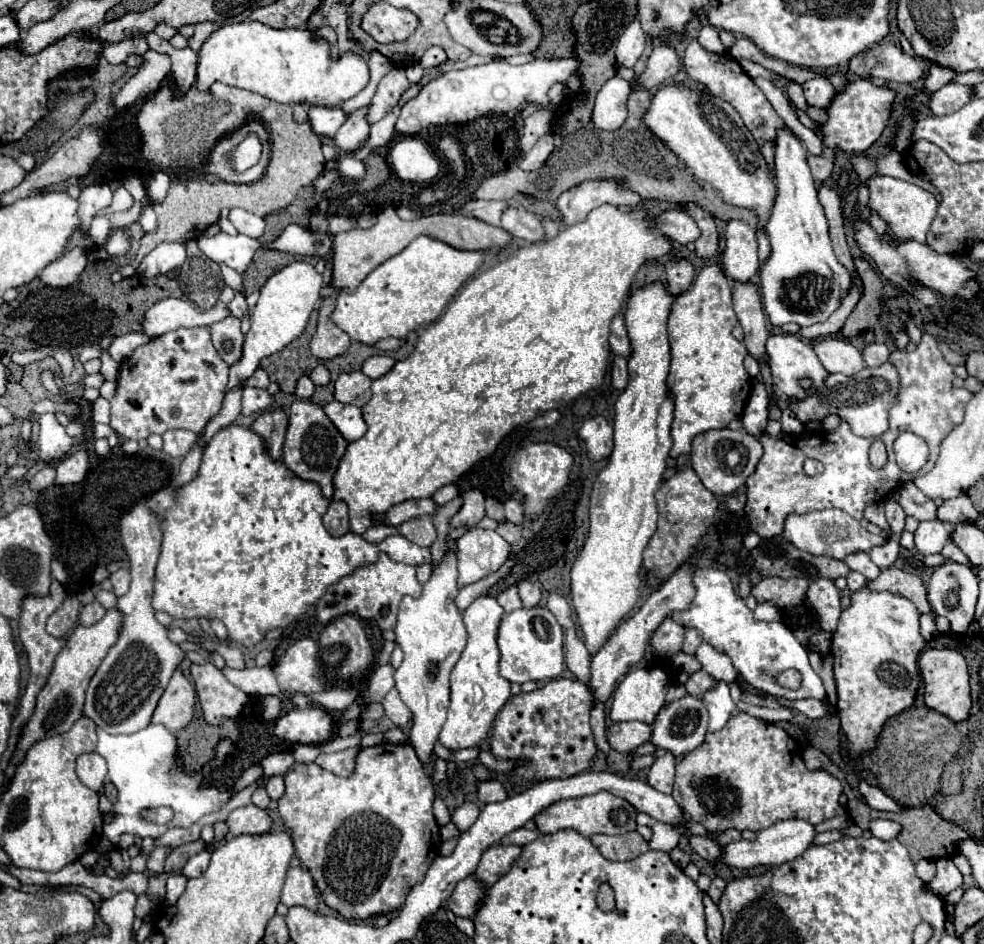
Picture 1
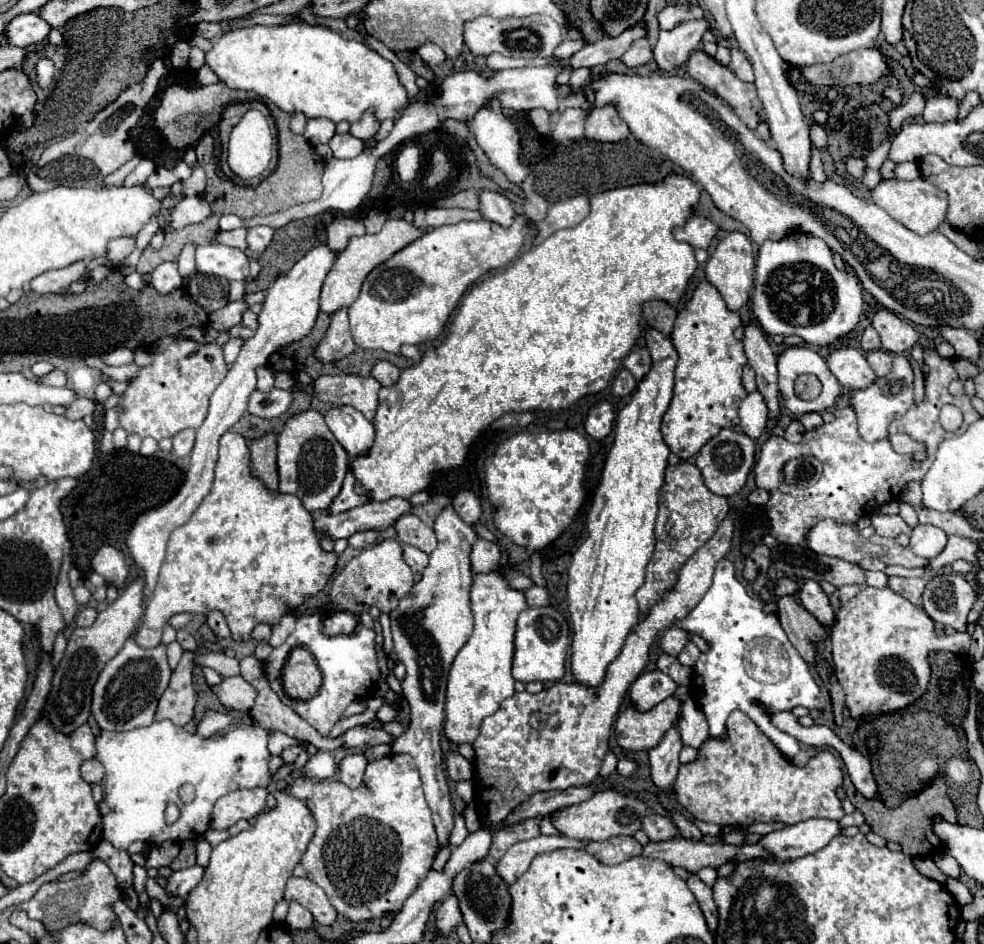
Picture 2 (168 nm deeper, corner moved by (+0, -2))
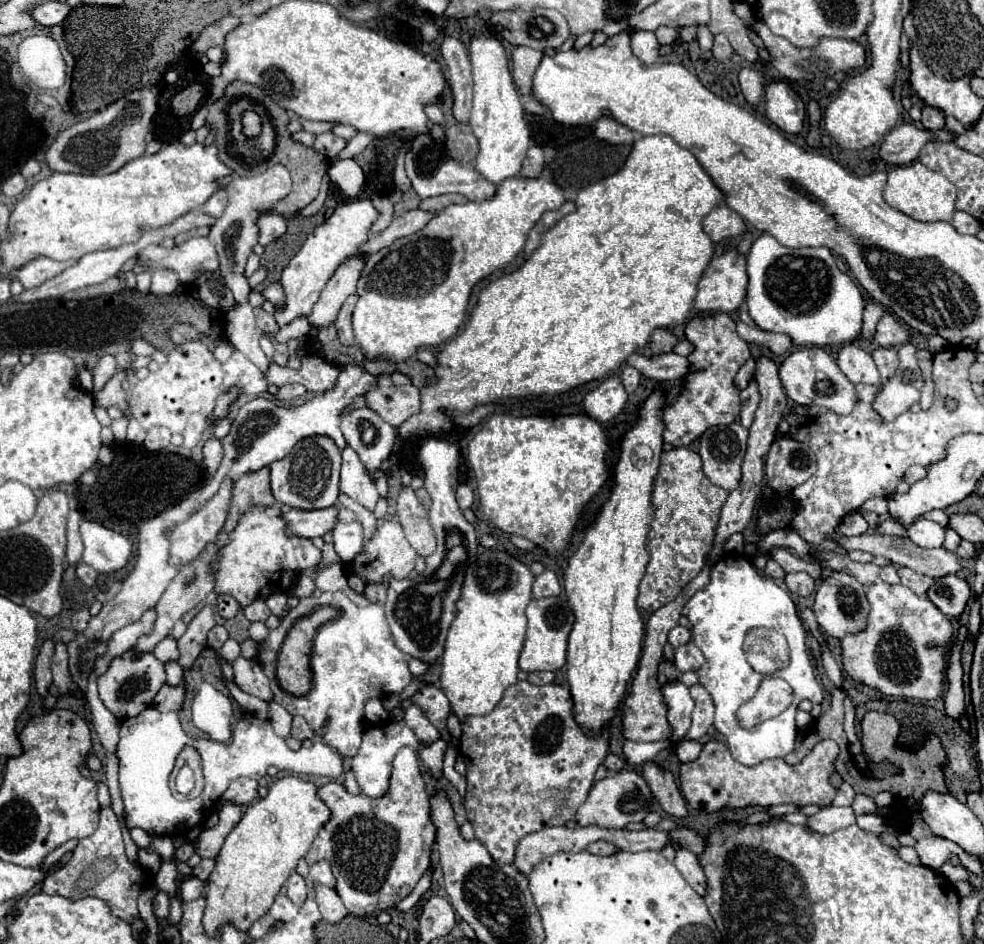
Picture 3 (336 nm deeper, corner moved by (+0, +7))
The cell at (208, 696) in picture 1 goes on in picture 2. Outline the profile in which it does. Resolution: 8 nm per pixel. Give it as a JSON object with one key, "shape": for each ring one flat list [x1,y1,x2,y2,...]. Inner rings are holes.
{"shape":[[241,675,227,677,219,685,211,685,211,691,219,697,221,705,229,711,251,711,257,691,253,685,249,685]]}

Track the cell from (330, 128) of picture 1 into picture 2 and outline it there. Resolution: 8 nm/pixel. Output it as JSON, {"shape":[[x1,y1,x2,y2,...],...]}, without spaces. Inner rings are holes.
{"shape":[[309,119,303,135,311,145,327,143,335,135,335,123,327,121,327,119]]}

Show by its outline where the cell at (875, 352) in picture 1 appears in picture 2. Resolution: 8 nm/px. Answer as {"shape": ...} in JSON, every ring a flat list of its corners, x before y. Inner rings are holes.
{"shape":[[877,349,877,351,869,351,867,353,867,361,869,361,871,369,875,371,875,375,883,377,883,375,887,375,891,371,893,357,891,357,891,353,887,353,883,349]]}

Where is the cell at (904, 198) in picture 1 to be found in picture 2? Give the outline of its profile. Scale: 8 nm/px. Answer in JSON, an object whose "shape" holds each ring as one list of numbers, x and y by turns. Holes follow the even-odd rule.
{"shape":[[889,179,889,181,881,181,871,191,871,201,875,201,875,205,879,205,891,217,895,217,895,221,907,225,907,229,911,229,919,235,927,235,927,233,935,231,937,225,945,219,945,213,947,213,947,195,925,179,915,179,915,181]]}

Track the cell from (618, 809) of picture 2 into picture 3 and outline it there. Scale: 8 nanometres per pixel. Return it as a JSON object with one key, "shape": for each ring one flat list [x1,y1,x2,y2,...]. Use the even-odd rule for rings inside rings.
{"shape":[[621,770,615,776,603,778,593,784,589,798,579,806,575,820,579,826,601,826,601,828,625,828,629,822,641,822,651,806,653,794,641,774,635,770]]}

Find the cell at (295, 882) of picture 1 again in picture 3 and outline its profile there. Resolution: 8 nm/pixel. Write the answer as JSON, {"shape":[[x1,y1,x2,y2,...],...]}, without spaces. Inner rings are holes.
{"shape":[[317,886,315,888,315,894,317,894,317,904,319,904,319,910,321,910,321,916,327,922,339,924,347,916,347,908,343,906,339,894,333,888]]}

